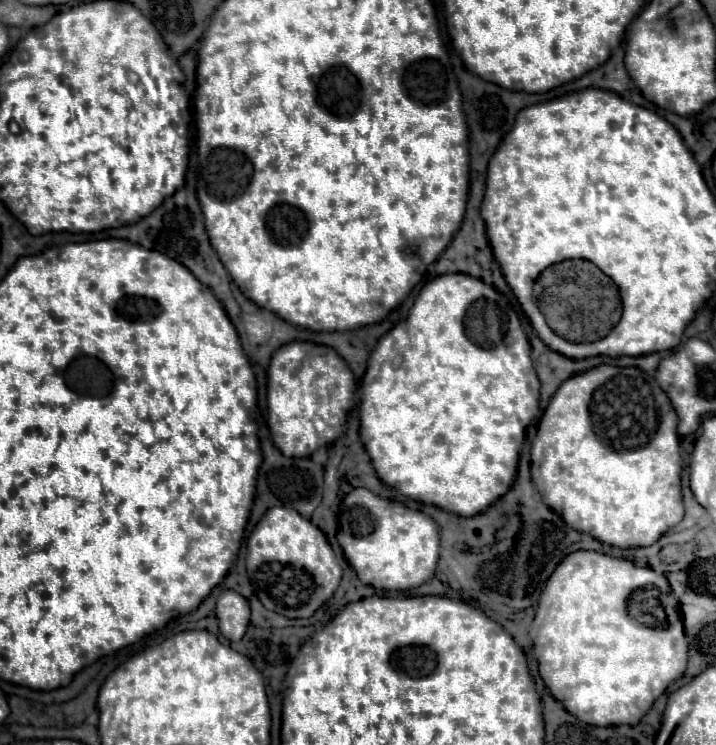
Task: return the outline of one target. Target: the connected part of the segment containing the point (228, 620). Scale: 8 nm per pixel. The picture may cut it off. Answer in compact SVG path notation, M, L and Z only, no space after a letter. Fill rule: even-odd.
M224 590L216 602L216 618L220 624L220 634L230 642L238 642L250 620L248 600L234 590Z

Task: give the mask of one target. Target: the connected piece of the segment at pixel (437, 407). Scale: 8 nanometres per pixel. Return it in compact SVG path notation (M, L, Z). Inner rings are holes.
M468 274L436 276L422 286L406 324L382 336L374 350L366 376L360 382L360 438L384 484L418 502L436 504L460 516L476 516L496 498L504 496L512 482L514 486L518 478L524 478L520 476L520 466L522 458L526 458L532 492L524 492L524 496L534 495L530 449L538 430L540 382L520 319L500 292Z

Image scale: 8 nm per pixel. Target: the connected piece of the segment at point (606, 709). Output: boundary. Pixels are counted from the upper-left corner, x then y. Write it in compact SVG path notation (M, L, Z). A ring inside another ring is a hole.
M578 550L568 554L558 566L556 572L548 578L544 592L542 592L542 600L548 604L546 610L546 618L542 622L542 626L538 628L538 636L534 640L534 654L538 658L538 670L542 680L546 682L546 686L550 688L552 696L556 700L560 700L564 704L564 708L574 714L578 720L592 724L592 726L620 726L620 724L636 724L646 710L652 706L652 702L664 694L664 690L678 680L684 670L686 670L688 661L689 641L682 626L682 614L680 614L680 604L676 600L676 596L672 594L672 588L664 574L657 574L649 567L637 566L634 562L624 558L614 558L608 554L600 554L600 552L588 552L588 550ZM634 590L638 590L636 594L636 602L630 602Z

